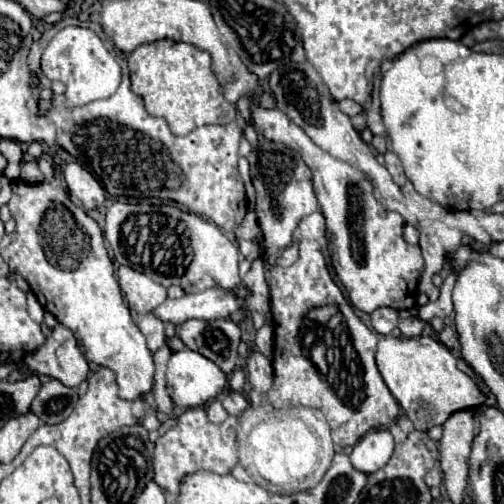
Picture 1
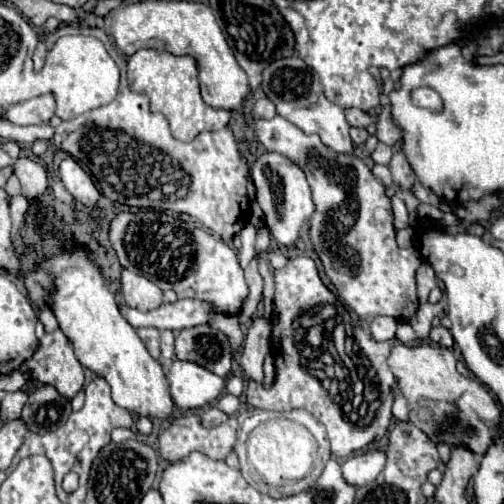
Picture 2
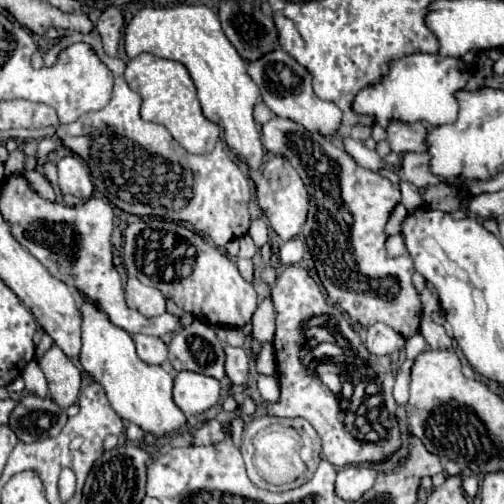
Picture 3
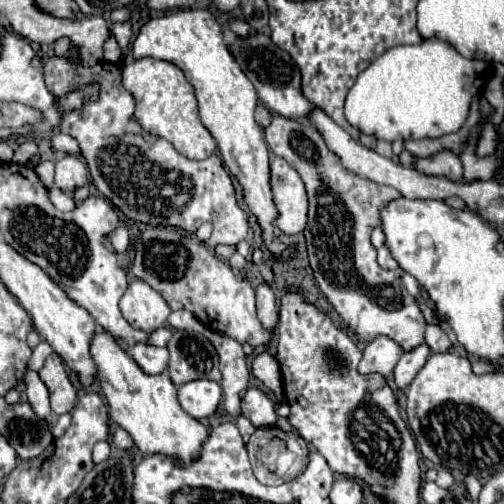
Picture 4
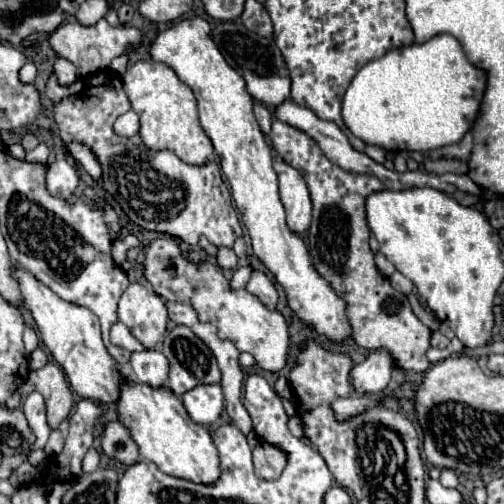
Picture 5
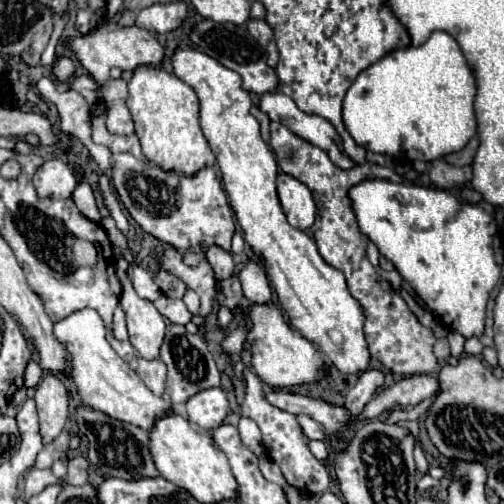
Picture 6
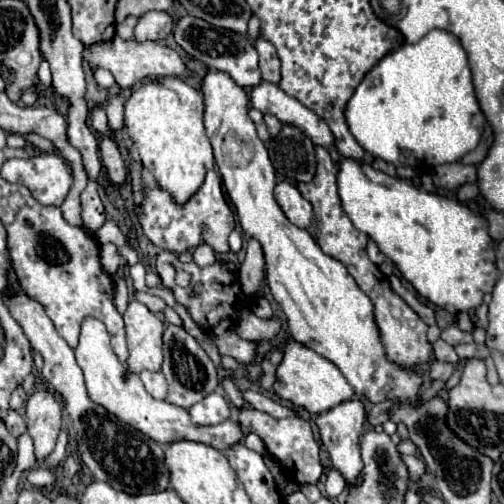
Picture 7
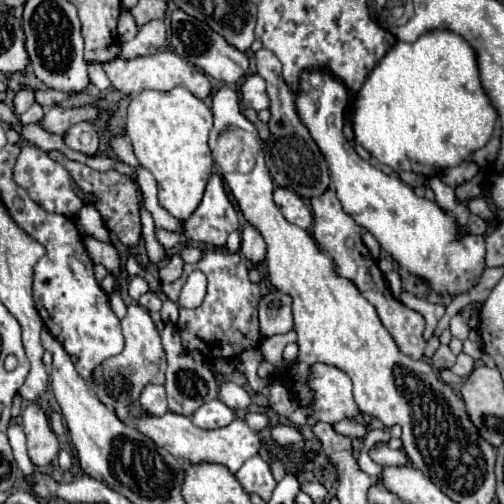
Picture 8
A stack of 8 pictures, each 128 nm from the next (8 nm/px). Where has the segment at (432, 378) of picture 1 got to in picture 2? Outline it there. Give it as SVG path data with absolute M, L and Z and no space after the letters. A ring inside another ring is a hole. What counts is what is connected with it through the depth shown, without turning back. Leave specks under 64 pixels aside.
M396 344L388 356L388 366L398 380L400 394L408 402L410 422L426 432L432 442L446 442L450 446L464 444L476 454L484 454L500 426L500 408L482 382L464 378L456 370L456 356L452 350L436 344L406 346Z

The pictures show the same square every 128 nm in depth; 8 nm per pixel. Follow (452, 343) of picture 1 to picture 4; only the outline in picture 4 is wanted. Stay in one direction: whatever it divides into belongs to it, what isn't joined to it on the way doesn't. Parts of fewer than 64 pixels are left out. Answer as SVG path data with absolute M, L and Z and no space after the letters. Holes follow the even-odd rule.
M428 324L426 326L426 344L430 346L432 352L446 352L450 348L450 340L438 324Z

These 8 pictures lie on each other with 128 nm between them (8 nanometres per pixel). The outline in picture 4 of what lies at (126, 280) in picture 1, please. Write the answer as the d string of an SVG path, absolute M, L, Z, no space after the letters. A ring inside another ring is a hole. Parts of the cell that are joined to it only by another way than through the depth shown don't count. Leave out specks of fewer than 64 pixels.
M134 280L120 300L122 316L140 330L152 332L166 324L170 308L164 298L144 280Z

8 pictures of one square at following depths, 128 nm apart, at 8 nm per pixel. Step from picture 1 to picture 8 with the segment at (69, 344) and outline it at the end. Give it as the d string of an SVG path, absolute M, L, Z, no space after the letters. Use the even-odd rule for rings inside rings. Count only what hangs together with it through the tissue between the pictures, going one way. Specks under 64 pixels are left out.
M30 402L22 412L22 428L28 438L28 456L36 468L48 466L60 452L50 418L40 404Z

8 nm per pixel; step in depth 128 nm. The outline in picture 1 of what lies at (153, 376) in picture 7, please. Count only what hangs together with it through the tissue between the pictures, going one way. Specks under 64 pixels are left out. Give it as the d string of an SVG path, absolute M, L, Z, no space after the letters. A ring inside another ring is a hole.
M148 312L148 314L142 316L138 326L140 326L140 332L146 336L148 348L152 352L156 352L160 346L164 346L164 342L166 342L166 338L164 338L164 322L158 316Z

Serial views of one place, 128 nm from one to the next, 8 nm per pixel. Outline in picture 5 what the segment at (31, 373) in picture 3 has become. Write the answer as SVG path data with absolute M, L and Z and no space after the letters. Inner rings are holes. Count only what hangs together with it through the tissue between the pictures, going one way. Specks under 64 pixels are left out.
M40 392L28 394L26 402L22 404L22 410L24 410L24 414L30 422L30 428L38 436L36 444L32 448L44 448L48 434L50 434L50 428L48 428L48 422L46 422L46 412L44 412L44 396L40 396Z

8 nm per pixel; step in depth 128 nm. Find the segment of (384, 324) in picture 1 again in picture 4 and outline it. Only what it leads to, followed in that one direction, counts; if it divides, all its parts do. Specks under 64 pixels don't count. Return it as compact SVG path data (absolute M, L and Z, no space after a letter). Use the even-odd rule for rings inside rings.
M376 336L376 340L368 342L368 346L364 348L364 358L362 358L358 370L362 374L380 372L382 376L388 376L394 370L402 352L404 350L400 348L400 344L396 344L392 338Z

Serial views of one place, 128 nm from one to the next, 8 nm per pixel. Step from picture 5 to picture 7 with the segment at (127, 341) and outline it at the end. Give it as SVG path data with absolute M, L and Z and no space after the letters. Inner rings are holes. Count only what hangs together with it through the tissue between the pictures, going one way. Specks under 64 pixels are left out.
M114 276L114 282L116 282L114 304L116 304L118 312L120 312L120 314L124 314L126 306L128 306L128 290L126 290L126 282L124 282L124 280L120 280L120 278L116 278L116 276Z

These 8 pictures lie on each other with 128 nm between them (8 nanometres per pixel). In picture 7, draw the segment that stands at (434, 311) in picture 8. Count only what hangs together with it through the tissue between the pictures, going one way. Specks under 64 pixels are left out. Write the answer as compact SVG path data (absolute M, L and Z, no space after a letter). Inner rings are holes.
M390 276L390 284L392 284L392 290L428 324L428 326L432 326L432 324L436 324L436 320L434 320L434 310L430 308L430 306L426 306L426 304L422 304L412 292L408 292L404 286L402 286L402 282L398 280L398 276Z

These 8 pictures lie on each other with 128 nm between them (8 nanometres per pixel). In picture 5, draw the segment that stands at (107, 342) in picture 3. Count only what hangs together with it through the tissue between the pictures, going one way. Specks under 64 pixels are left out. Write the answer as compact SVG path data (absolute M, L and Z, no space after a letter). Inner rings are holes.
M122 376L116 412L120 416L120 422L128 428L128 432L132 432L132 440L136 440L142 460L154 462L162 472L176 478L186 478L202 484L212 484L218 480L220 460L208 428L196 424L188 416L182 400L172 390L168 390L166 386L152 388L148 384L140 384L128 376Z

